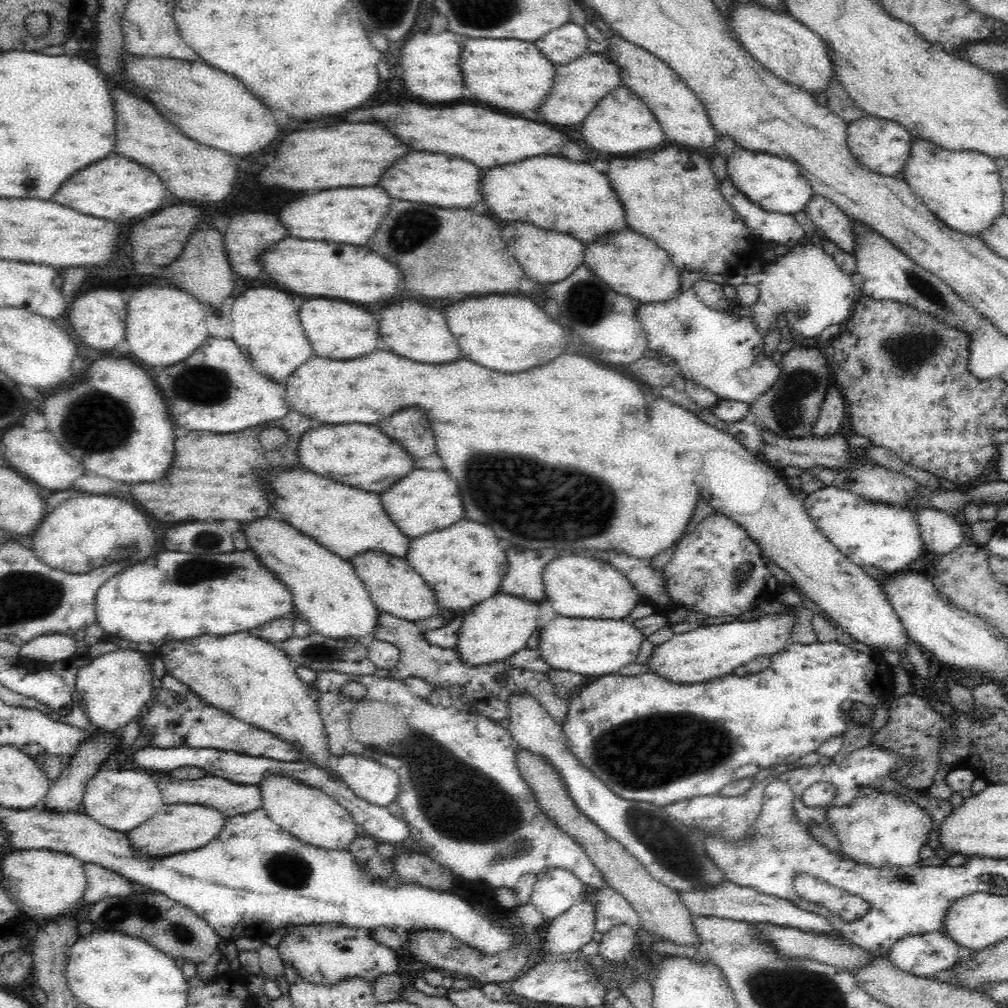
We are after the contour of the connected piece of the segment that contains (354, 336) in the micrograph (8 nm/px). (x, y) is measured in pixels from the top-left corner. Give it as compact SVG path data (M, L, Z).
M310 298L298 310L304 332L312 344L312 352L315 356L330 360L354 360L381 348L378 320L372 318L372 314L366 312L364 308L352 306L342 300Z

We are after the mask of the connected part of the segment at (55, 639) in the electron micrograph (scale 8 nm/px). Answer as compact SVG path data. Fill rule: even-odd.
M44 634L20 646L18 657L25 662L54 662L74 658L76 648L79 646L74 635Z

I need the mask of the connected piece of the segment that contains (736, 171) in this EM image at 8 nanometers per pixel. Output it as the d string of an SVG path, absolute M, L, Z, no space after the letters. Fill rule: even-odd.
M736 144L732 153L726 155L726 166L728 177L736 188L767 211L794 215L800 210L804 211L813 196L812 187L804 177L802 169L790 159L744 150Z

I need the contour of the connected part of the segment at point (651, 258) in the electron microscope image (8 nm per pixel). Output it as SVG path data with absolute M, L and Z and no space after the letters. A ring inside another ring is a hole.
M630 228L622 232L606 232L594 242L585 243L584 263L618 294L626 294L644 304L668 303L681 290L680 272L669 254Z

